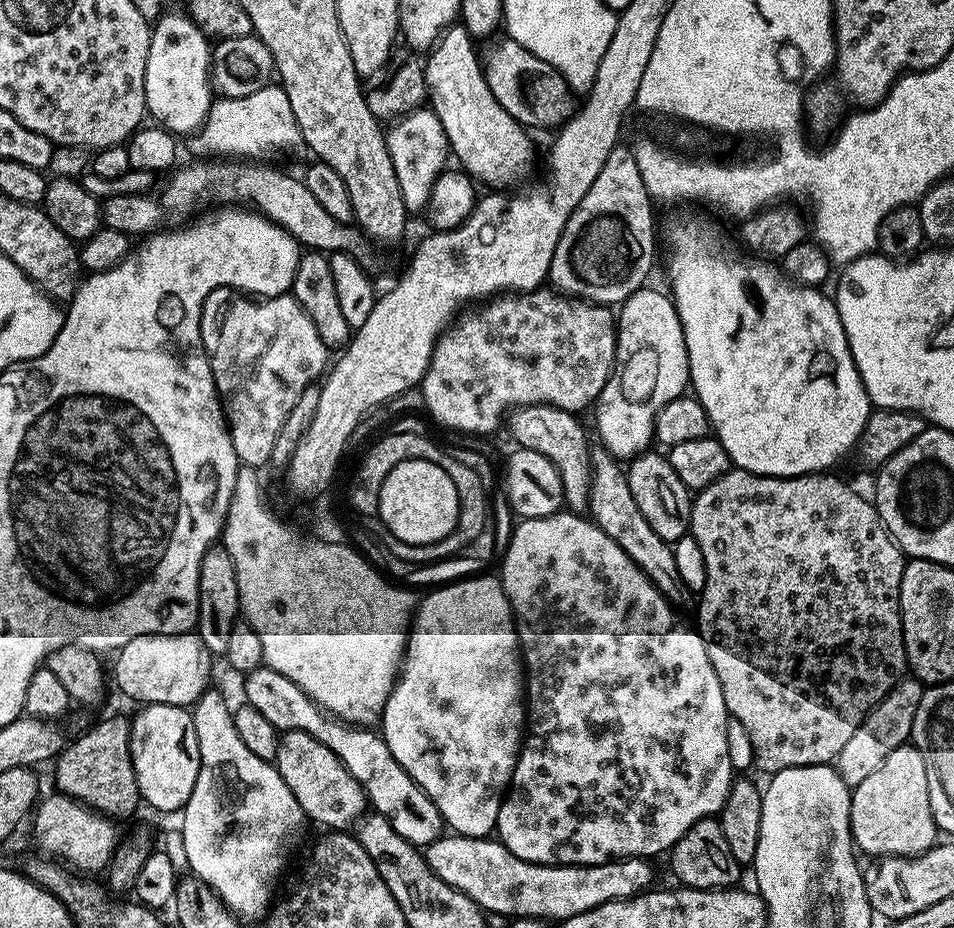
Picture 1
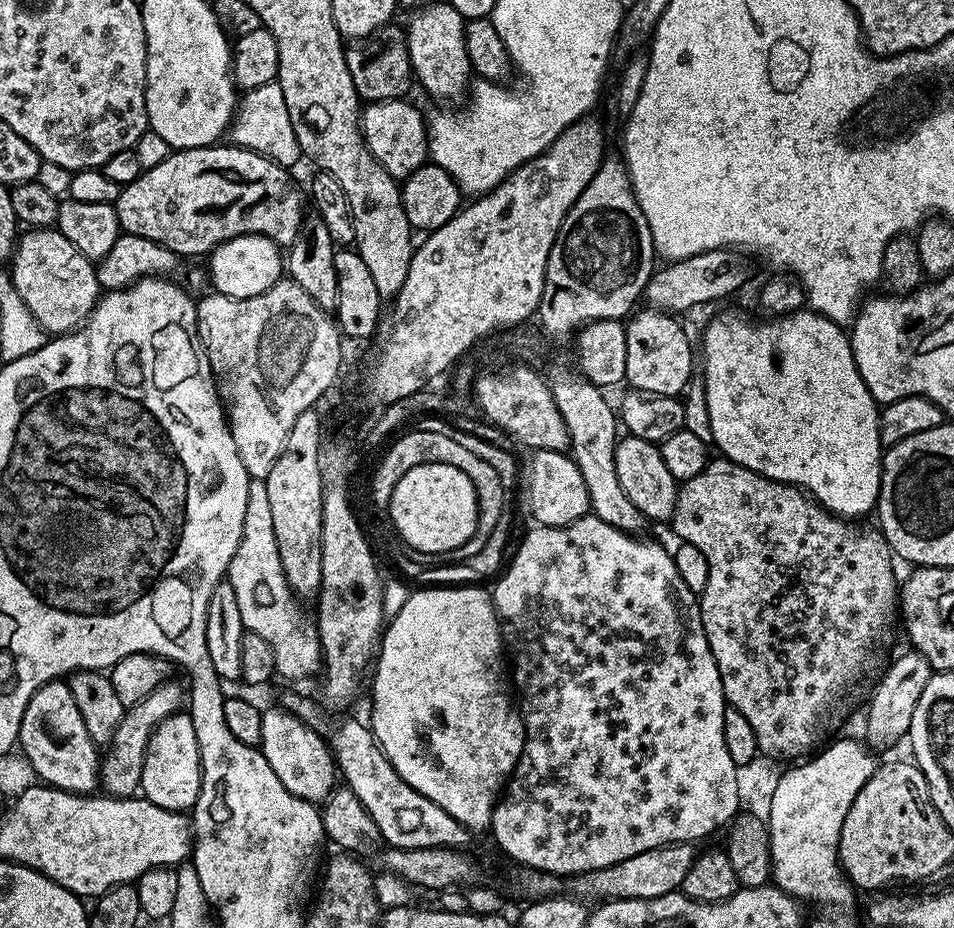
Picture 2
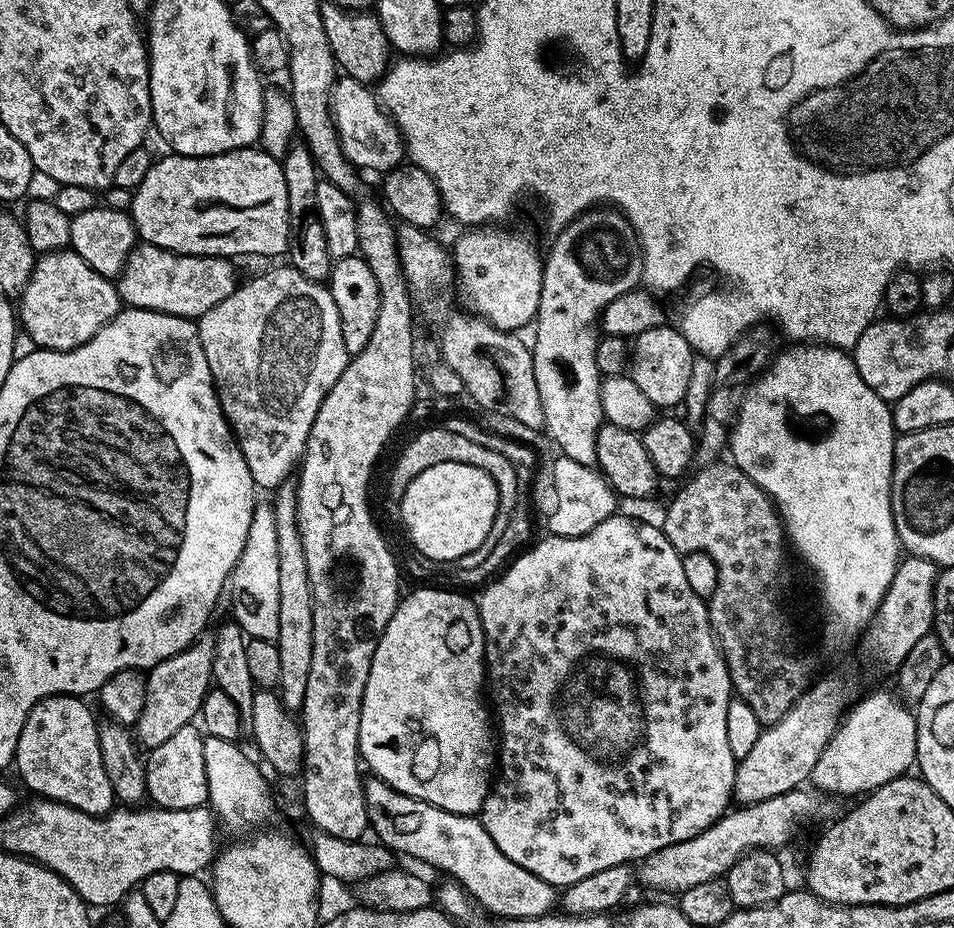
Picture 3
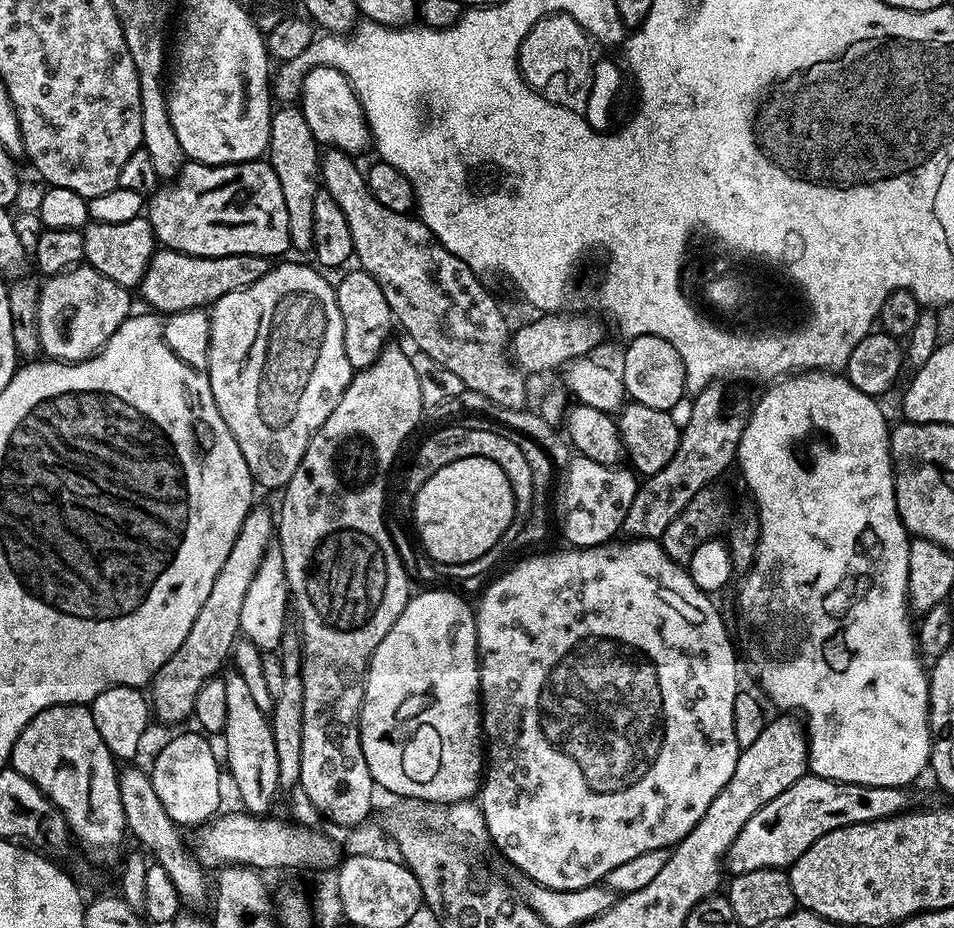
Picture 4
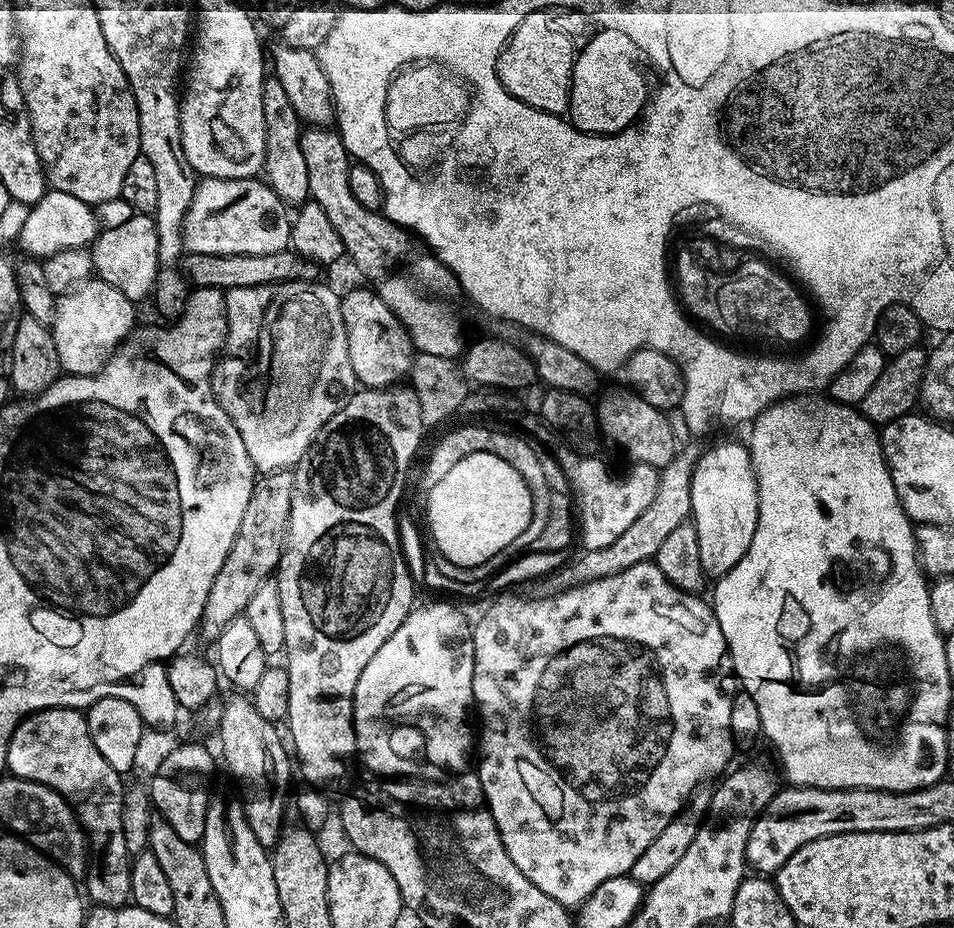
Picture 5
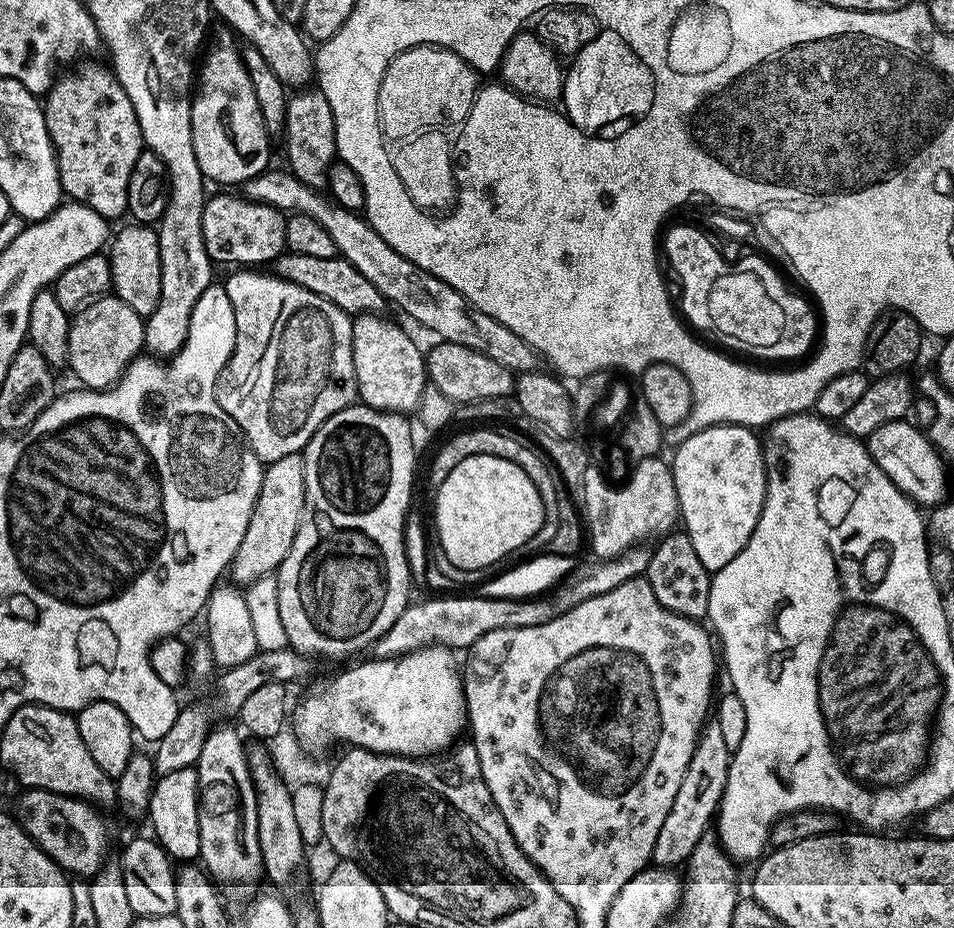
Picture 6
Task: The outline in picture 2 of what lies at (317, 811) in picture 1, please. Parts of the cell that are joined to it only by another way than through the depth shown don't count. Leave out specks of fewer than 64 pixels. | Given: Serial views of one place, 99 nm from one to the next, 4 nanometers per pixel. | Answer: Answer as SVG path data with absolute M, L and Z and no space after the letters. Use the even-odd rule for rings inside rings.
M276 706L262 715L262 738L258 745L260 753L264 755L266 762L270 762L270 770L278 774L282 786L286 786L290 794L314 805L327 800L338 784L338 769L332 749L325 737L323 740L320 735L317 729L303 724L297 716L284 711L283 707Z

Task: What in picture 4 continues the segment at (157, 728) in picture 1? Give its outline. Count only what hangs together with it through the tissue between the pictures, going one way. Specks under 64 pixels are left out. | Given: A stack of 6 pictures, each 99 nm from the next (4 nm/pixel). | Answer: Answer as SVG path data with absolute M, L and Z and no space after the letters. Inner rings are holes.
M199 731L180 732L173 740L168 740L160 748L156 761L150 767L150 778L154 782L154 790L170 818L181 829L192 830L197 826L208 823L221 811L220 808L220 772L222 776L222 764L218 759L218 752L212 749L212 744L207 735Z

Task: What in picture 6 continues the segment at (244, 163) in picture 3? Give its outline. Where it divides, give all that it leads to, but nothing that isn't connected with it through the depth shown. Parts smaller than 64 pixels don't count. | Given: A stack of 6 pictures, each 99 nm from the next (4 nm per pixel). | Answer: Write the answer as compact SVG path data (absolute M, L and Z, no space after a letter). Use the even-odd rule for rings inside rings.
M243 195L216 196L207 201L202 214L202 238L206 242L208 257L217 265L236 264L232 266L268 266L277 256L285 251L286 226L285 213L278 208L272 208L269 204L259 204L247 200Z

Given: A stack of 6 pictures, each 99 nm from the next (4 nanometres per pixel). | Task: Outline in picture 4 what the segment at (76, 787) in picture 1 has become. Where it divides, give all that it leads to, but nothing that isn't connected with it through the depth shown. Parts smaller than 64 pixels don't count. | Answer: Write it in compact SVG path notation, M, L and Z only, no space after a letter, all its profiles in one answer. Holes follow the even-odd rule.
M252 507L238 530L238 538L234 538L234 546L230 546L230 554L226 554L226 562L222 562L222 570L218 570L218 578L214 578L214 586L210 586L210 594L202 610L198 610L198 618L194 618L194 626L190 626L190 634L186 634L186 642L178 646L178 650L152 677L150 712L155 719L157 716L168 724L189 719L194 710L194 698L204 681L213 679L219 673L216 671L231 657L232 646L241 635L240 615L246 590L250 590L250 582L260 560L273 540L273 509L271 512L268 508Z

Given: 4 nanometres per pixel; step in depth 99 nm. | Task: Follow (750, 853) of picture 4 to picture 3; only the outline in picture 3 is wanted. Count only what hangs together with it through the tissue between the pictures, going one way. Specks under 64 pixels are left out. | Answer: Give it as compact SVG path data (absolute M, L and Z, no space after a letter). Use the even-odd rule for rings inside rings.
M799 787L757 804L733 807L702 834L686 842L666 846L646 857L638 868L639 883L641 880L646 887L653 888L656 892L685 892L702 882L727 877L730 866L734 866L738 858L753 852L755 848L780 850L783 844L791 842L792 835L799 830L800 824L807 820L831 821L837 801L819 790L804 791L803 787Z

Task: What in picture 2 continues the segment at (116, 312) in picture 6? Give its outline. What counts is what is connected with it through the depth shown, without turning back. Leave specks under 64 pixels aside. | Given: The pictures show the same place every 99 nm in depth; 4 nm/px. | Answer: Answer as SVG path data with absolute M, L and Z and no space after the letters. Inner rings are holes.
M55 227L33 228L25 233L17 239L10 261L14 290L18 290L26 310L34 314L45 333L57 337L76 331L102 296L95 263L87 260L82 250L76 249Z

